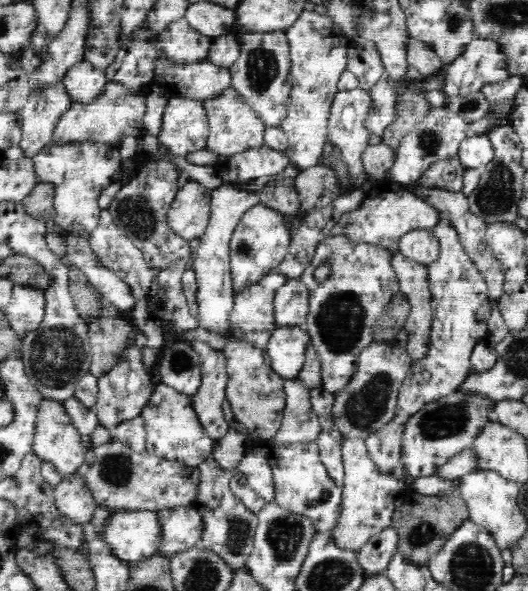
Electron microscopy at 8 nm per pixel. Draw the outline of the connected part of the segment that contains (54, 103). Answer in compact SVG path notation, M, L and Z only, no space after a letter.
M61 82L45 88L43 92L32 92L27 105L19 112L22 137L16 147L21 151L22 158L33 161L50 144L55 124L70 102L71 98Z

